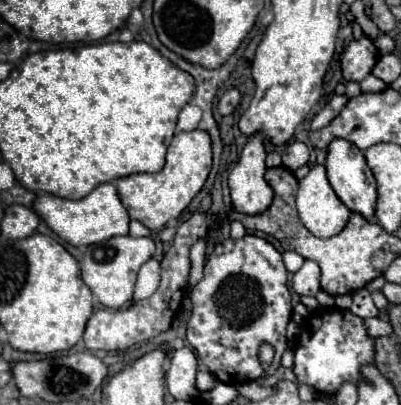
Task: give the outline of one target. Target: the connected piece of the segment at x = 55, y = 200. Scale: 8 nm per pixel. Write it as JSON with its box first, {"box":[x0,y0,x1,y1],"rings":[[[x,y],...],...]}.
{"box":[34,183,130,247],"rings":[[[102,183],[92,193],[88,193],[84,199],[78,199],[78,201],[62,199],[62,197],[54,197],[54,195],[46,193],[36,199],[34,209],[60,239],[64,239],[66,243],[76,245],[76,247],[102,243],[116,235],[128,235],[130,215],[126,211],[126,207],[122,205],[114,183]]]}

